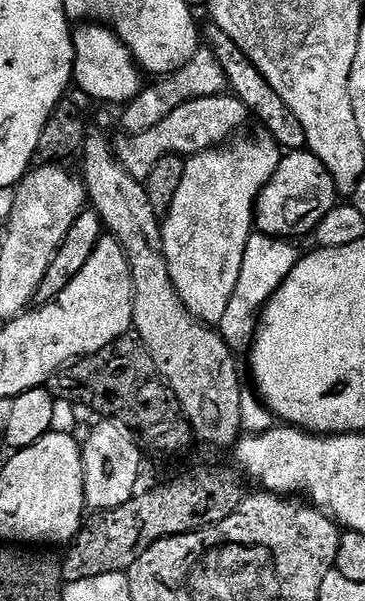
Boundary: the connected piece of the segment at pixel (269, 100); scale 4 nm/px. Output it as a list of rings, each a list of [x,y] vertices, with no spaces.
[[[209,25],[206,31],[204,28],[203,35],[209,38],[208,50],[213,51],[219,65],[223,65],[228,90],[236,99],[243,101],[254,120],[258,119],[265,126],[262,128],[272,136],[278,148],[286,152],[306,150],[307,133],[302,123],[295,118],[295,113],[291,113],[291,109],[287,109],[287,101],[283,101],[283,97],[279,97],[279,93],[275,93],[275,89],[271,89],[271,85],[261,76],[259,69],[255,69],[243,49],[239,49],[239,45],[235,45],[235,41],[231,41],[231,37],[227,37],[227,33],[215,25]]]

